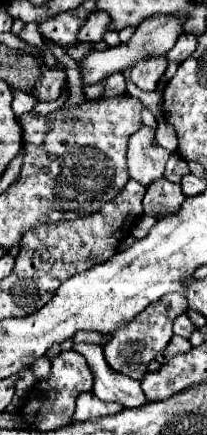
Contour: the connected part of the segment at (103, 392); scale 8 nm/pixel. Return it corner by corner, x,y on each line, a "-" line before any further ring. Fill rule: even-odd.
78,343
74,345
86,363
90,363
90,371
94,375
94,395
104,401
116,401
124,407
140,407
146,403
142,387
138,381
114,371
102,353
100,345
94,343

